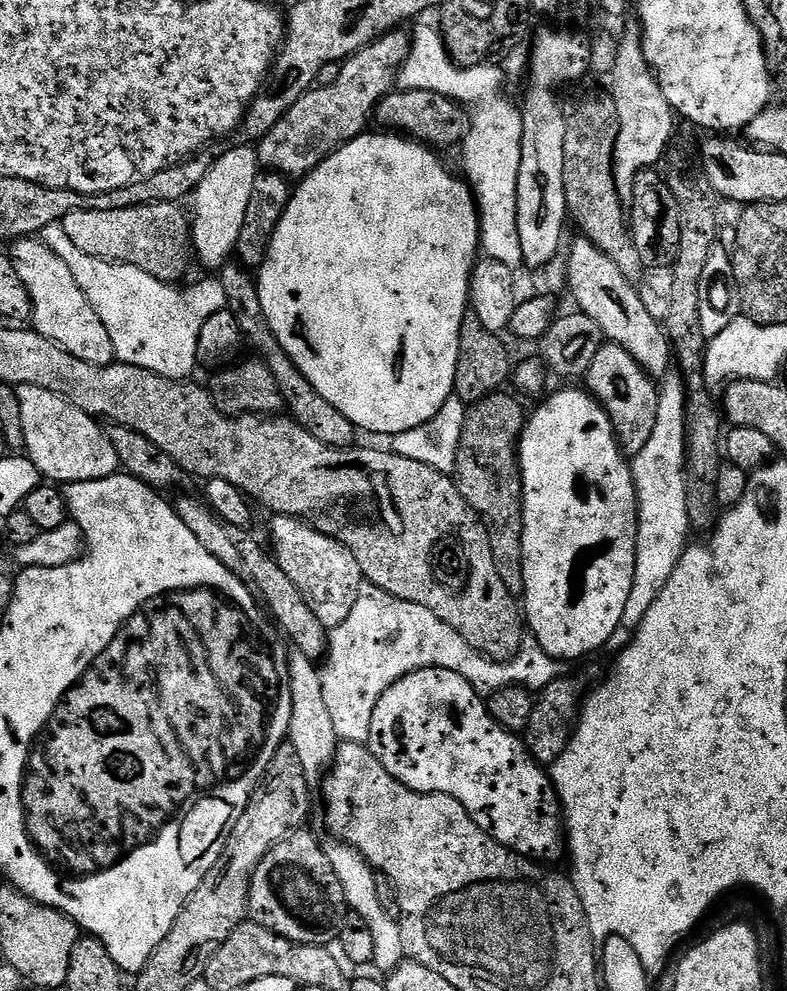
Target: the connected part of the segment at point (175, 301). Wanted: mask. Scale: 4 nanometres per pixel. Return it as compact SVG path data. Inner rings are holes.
M63 223L46 226L38 236L70 266L74 282L78 282L90 306L94 306L94 314L102 318L102 326L106 326L110 342L114 342L114 354L119 363L138 366L171 380L191 377L191 372L198 368L198 334L202 334L206 318L228 307L226 290L219 278L180 288L184 286L162 282L146 274L146 270L138 270L138 266L115 264L112 260L85 254L74 246Z

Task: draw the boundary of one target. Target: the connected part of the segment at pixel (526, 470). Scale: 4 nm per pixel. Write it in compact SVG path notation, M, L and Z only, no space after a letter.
M568 388L565 392L556 392L536 413L527 417L527 423L524 425L524 432L521 434L519 443L519 460L521 478L524 483L524 529L522 530L522 574L524 575L524 591L522 593L522 615L526 621L527 631L530 633L531 639L535 640L538 646L542 646L542 650L546 650L546 654L550 654L556 660L567 662L567 660L580 660L583 656L588 656L591 652L596 652L616 631L622 628L622 610L626 610L626 598L630 598L630 586L634 586L634 562L636 561L636 539L638 538L638 510L636 509L636 483L632 477L632 465L629 457L625 456L620 448L620 443L616 441L616 431L612 428L610 418L606 414L606 410L596 401L595 396L587 391L579 392L576 388Z

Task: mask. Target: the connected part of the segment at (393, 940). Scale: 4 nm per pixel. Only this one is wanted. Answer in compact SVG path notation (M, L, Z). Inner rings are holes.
M330 842L324 844L326 858L330 858L330 866L334 866L334 874L338 874L338 882L342 882L342 890L346 894L346 902L351 911L359 914L370 926L370 934L374 938L374 958L372 964L375 971L387 974L399 964L403 964L406 957L402 946L402 930L400 921L391 911L382 908L381 900L378 898L376 872L362 858L362 854L356 848L351 848L343 842Z

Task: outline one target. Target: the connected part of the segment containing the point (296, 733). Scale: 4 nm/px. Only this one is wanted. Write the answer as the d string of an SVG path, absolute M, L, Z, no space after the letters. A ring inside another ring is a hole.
M289 651L288 673L290 674L290 698L292 699L288 740L294 746L294 750L298 750L309 785L316 786L323 781L336 758L338 741L334 734L334 722L331 721L326 701L322 698L322 680L317 661L306 658L306 654L301 652Z

